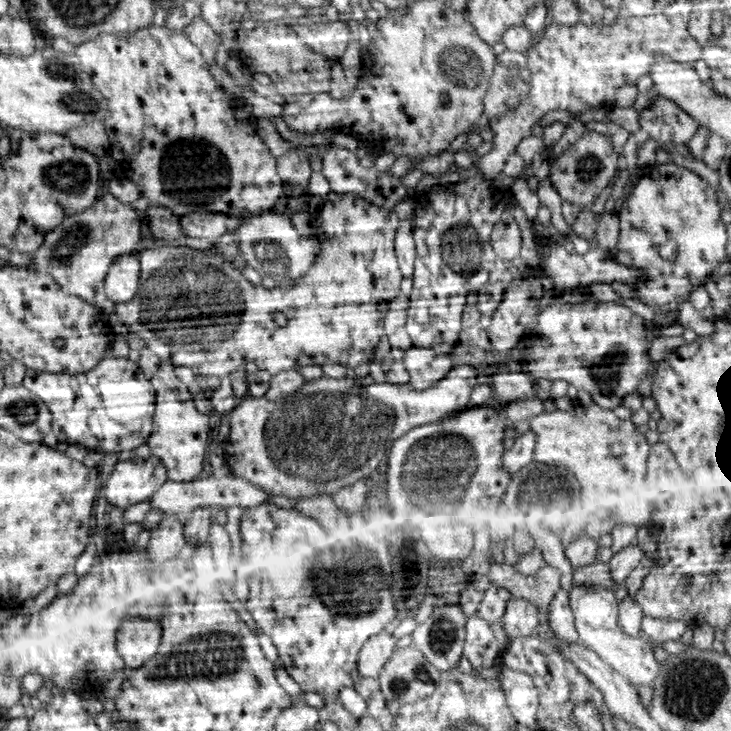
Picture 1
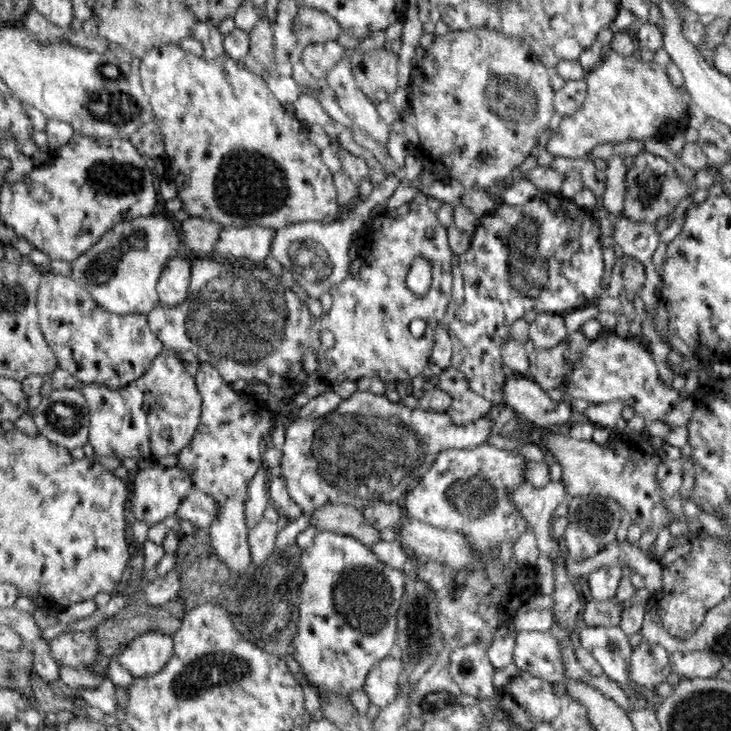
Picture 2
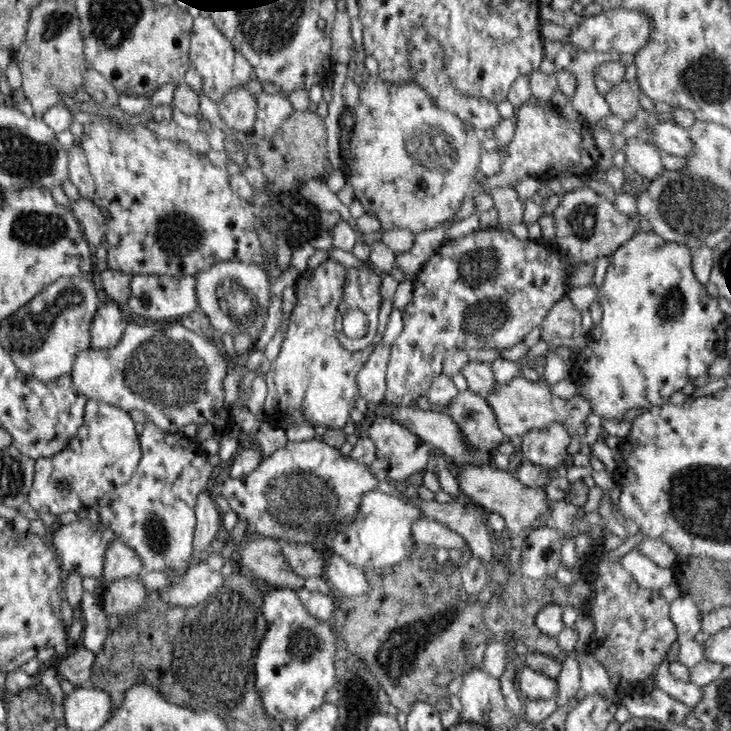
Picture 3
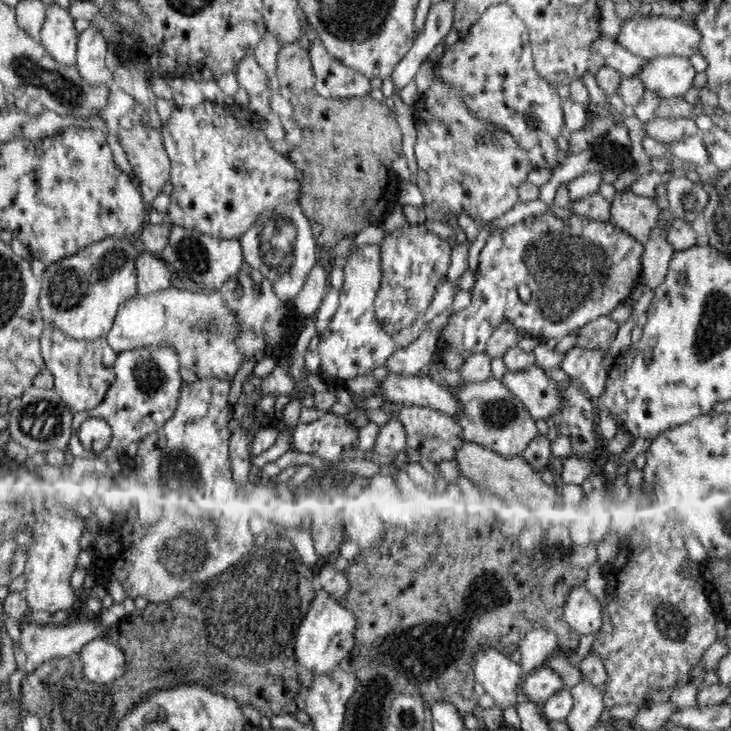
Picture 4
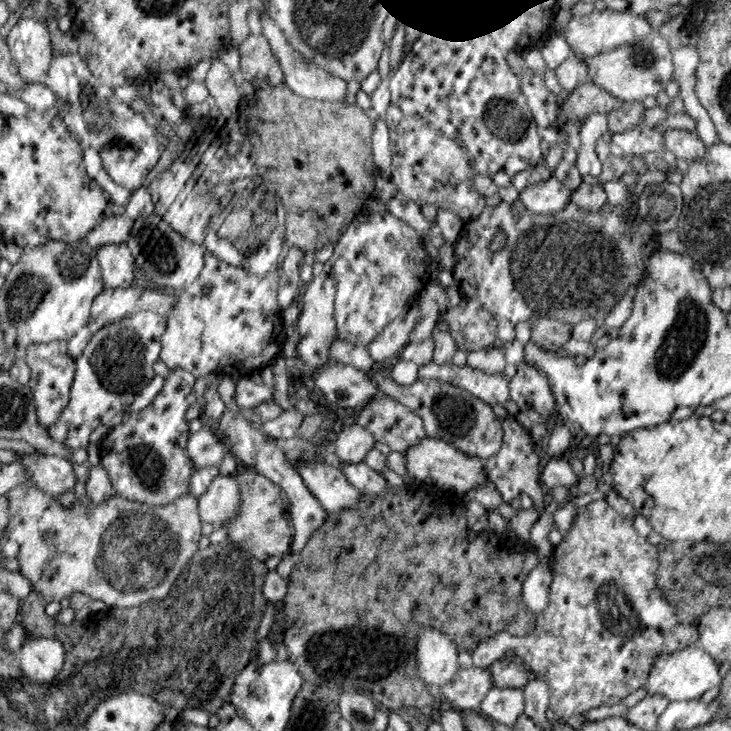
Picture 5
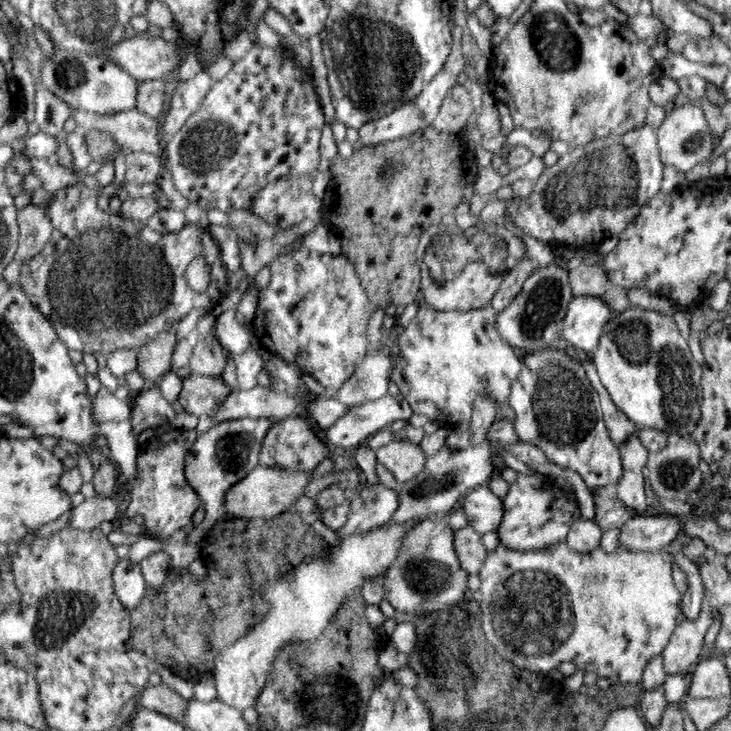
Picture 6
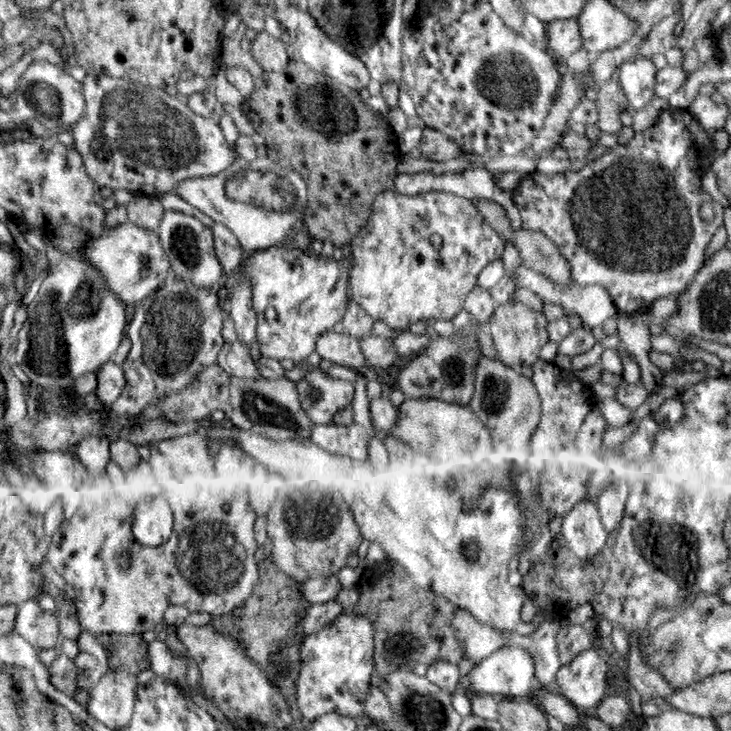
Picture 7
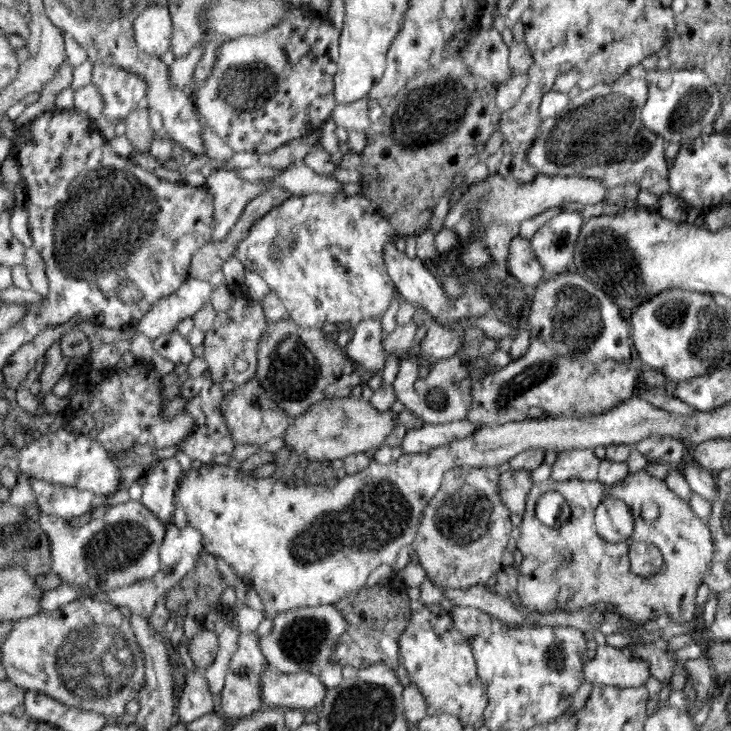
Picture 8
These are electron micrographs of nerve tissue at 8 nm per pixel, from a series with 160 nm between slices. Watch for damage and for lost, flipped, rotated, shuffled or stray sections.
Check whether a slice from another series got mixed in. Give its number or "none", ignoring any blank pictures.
none

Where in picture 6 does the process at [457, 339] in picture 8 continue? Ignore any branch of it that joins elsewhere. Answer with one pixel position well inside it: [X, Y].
[350, 430]

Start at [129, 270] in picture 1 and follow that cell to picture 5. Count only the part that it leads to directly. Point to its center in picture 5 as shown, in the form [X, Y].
[118, 262]

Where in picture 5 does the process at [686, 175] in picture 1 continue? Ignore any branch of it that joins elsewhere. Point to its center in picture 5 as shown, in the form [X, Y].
[675, 352]

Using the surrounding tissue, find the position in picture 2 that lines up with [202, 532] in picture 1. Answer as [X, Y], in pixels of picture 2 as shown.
[244, 543]

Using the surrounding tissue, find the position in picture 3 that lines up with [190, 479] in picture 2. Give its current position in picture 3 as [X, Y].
[133, 532]

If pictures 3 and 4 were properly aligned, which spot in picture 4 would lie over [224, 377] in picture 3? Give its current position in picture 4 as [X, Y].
[270, 342]

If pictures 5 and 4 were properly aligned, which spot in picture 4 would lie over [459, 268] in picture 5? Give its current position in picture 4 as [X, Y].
[487, 270]

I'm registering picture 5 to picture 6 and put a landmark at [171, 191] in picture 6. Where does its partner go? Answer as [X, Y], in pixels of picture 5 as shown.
[531, 166]

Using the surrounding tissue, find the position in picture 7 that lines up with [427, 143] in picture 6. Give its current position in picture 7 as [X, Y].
[302, 83]

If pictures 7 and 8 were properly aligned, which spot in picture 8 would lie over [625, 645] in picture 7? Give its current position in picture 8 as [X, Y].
[144, 655]

